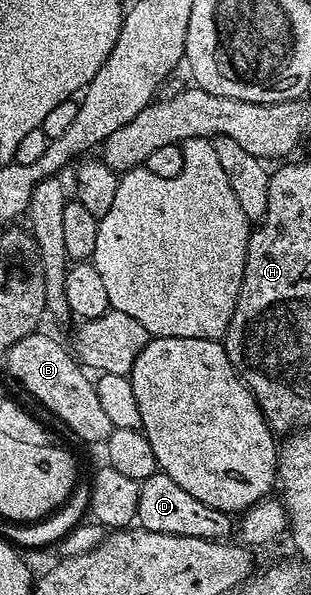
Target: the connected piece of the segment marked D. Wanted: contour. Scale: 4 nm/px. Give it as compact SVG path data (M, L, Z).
M160 470L151 478L141 481L136 523L159 534L175 534L204 540L225 540L235 532L235 520L230 513L215 510L199 502L199 498L191 498L191 494L187 494L187 490L179 486L179 482L175 482L166 472Z

